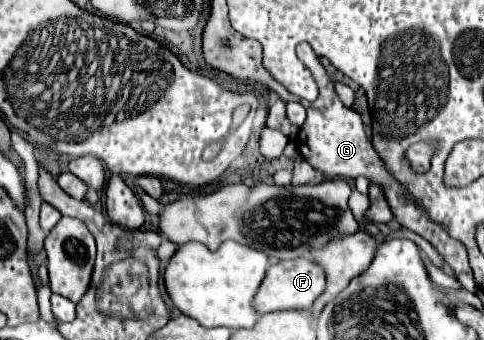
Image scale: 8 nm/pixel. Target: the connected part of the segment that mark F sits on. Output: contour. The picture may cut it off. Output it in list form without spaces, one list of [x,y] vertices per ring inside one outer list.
[[[295,258],[295,260],[281,260],[267,270],[263,284],[259,286],[259,294],[255,296],[255,308],[261,314],[275,312],[275,310],[305,310],[311,308],[313,302],[323,294],[327,284],[325,270],[315,264],[311,258]]]

